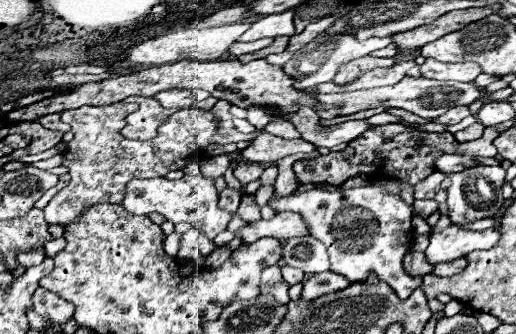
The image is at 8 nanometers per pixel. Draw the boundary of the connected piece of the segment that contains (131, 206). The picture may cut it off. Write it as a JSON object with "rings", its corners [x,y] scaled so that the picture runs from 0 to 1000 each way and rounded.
{"rings":[[[357,524],[345,542],[326,542],[318,530],[310,530],[310,536],[256,536],[244,560],[244,590],[240,590],[236,614],[256,644],[291,644],[295,632],[302,632],[302,638],[318,644],[326,662],[343,668],[337,671],[343,698],[355,701],[380,680],[403,716],[415,716],[426,692],[434,692],[446,650],[450,650],[442,632],[422,620],[422,572],[415,560],[415,542],[399,536],[391,524],[384,524],[384,530]]]}

